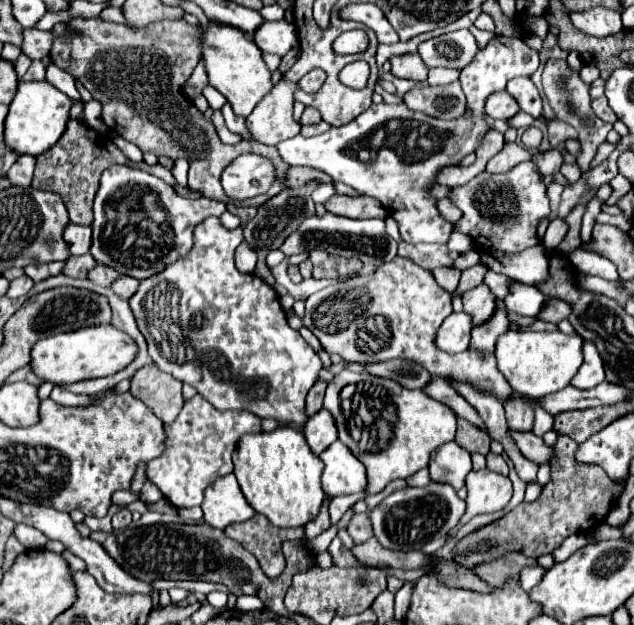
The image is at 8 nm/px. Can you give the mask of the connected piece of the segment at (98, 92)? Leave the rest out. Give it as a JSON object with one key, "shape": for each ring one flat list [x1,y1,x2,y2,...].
{"shape":[[77,18,73,24,93,24,93,32,55,40,49,58,55,66,81,82,97,102,101,102,101,120,111,132,155,156,169,156,171,160,185,156,189,160,189,188,225,204,261,206,285,188,285,184,277,180,269,194,257,196,249,202,233,202,225,196,219,182,221,170,237,154,251,152,251,146,257,146,257,142,247,140,237,146,223,144,215,128,183,92,193,68,201,60,201,48,197,42,199,34,195,26,185,20,163,20,141,30,131,30,123,24,105,22,101,18]]}

